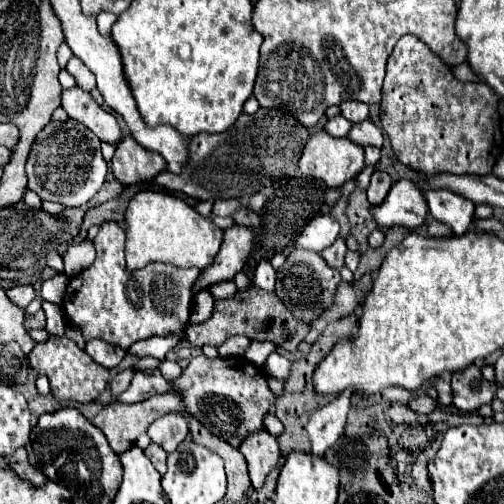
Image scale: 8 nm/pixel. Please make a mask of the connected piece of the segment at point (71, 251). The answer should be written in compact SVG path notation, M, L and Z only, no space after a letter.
M85 240L81 244L73 244L63 254L63 260L65 260L65 270L63 272L69 274L69 276L77 276L93 264L95 257L96 251L93 242Z

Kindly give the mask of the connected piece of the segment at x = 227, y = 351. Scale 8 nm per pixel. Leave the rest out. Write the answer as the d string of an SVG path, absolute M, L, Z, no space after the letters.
M231 336L231 338L225 340L225 344L219 346L219 354L223 358L227 358L227 356L243 356L245 350L249 348L249 344L251 344L251 340L247 336Z

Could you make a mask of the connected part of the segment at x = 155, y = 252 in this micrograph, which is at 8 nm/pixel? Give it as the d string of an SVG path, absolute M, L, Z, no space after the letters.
M139 192L125 212L125 256L129 268L143 268L151 262L165 262L177 268L207 268L219 252L223 230L177 196L161 192Z

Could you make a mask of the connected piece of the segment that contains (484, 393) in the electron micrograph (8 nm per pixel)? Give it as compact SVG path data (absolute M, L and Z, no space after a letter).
M469 366L463 372L455 372L451 388L453 406L461 412L473 412L495 398L493 386L481 376L477 366Z

